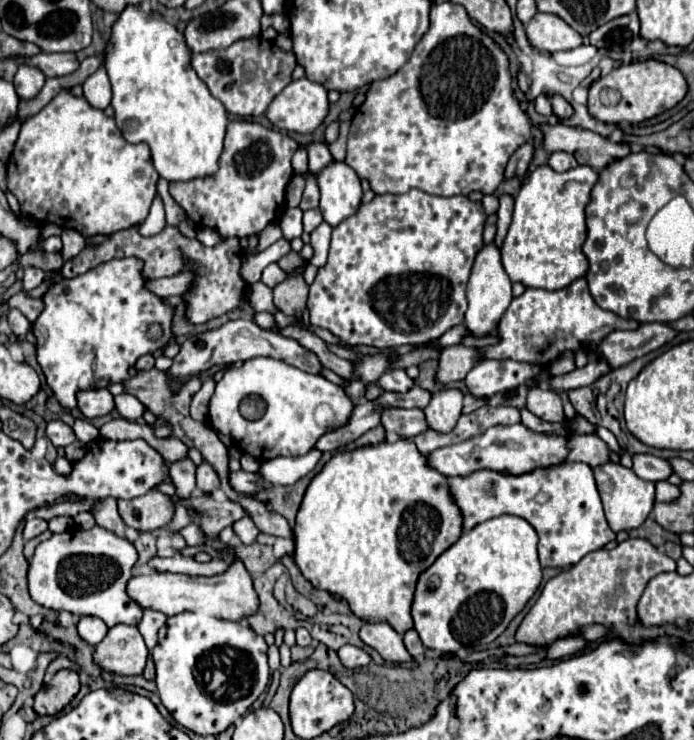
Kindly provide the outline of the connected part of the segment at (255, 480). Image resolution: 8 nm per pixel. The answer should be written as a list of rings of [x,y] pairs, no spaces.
[[[239,470],[239,472],[231,472],[231,486],[243,494],[257,494],[263,488],[263,480],[261,474],[257,472]]]

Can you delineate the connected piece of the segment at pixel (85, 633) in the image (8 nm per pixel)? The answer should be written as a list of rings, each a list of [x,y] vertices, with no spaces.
[[[83,616],[83,618],[77,622],[77,632],[79,632],[79,636],[81,636],[87,644],[91,644],[91,646],[99,644],[99,642],[105,638],[107,630],[109,630],[109,628],[105,626],[105,622],[99,620],[99,618],[93,618],[93,616]]]

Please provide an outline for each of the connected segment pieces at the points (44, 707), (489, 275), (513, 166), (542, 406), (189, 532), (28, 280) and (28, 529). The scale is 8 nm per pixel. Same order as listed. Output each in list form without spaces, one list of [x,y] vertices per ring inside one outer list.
[[[59,670],[35,696],[33,710],[39,716],[55,716],[79,692],[79,674],[75,670]]]
[[[495,244],[483,246],[479,250],[477,258],[475,258],[473,272],[471,272],[471,278],[469,278],[469,284],[467,284],[467,302],[469,302],[469,308],[467,308],[467,314],[465,314],[467,330],[477,338],[491,334],[497,328],[497,324],[499,324],[501,316],[505,314],[507,306],[511,304],[511,300],[513,300],[511,280],[509,280],[507,272],[503,270],[499,250],[495,248]]]
[[[523,144],[521,148],[517,148],[517,152],[507,162],[505,178],[525,178],[531,158],[533,158],[533,144]]]
[[[535,386],[527,394],[527,410],[545,422],[563,422],[563,404],[557,392],[545,386]]]
[[[191,522],[189,526],[185,526],[185,528],[181,530],[181,536],[187,540],[189,546],[203,544],[203,534],[201,534],[201,530],[199,530],[199,526],[197,526],[195,522]]]
[[[25,268],[25,276],[23,276],[23,288],[25,290],[33,290],[37,288],[45,278],[45,272],[39,268]]]
[[[31,518],[25,522],[25,530],[23,530],[23,538],[25,540],[31,540],[35,536],[39,536],[41,532],[47,530],[47,522],[45,520],[39,520],[39,518]]]

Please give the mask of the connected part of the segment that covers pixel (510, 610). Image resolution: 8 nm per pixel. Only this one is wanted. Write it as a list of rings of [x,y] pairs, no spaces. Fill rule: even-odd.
[[[505,514],[481,522],[469,532],[463,532],[461,538],[419,576],[413,600],[415,630],[425,648],[439,652],[461,652],[473,646],[487,646],[497,640],[509,622],[525,608],[542,578],[543,570],[537,558],[537,532],[527,520]]]

